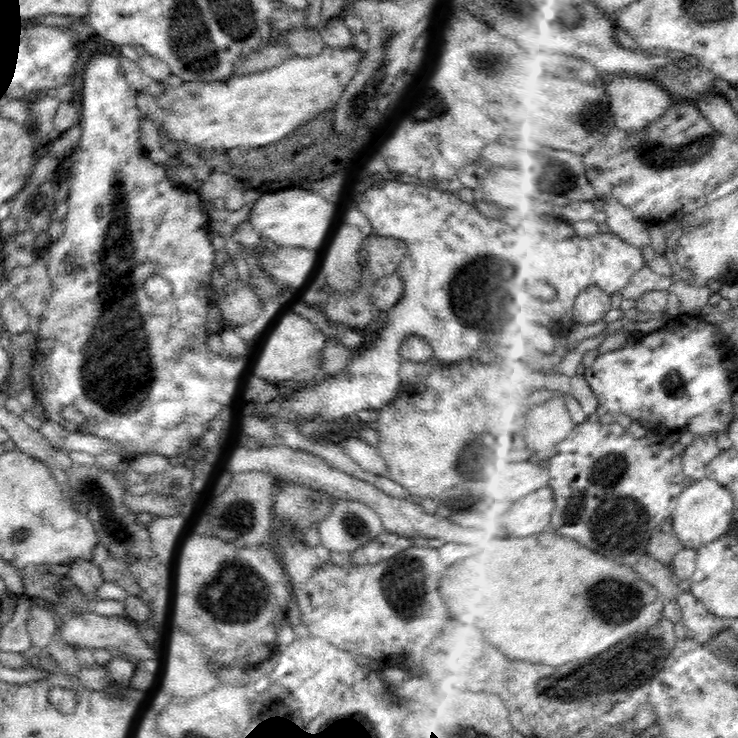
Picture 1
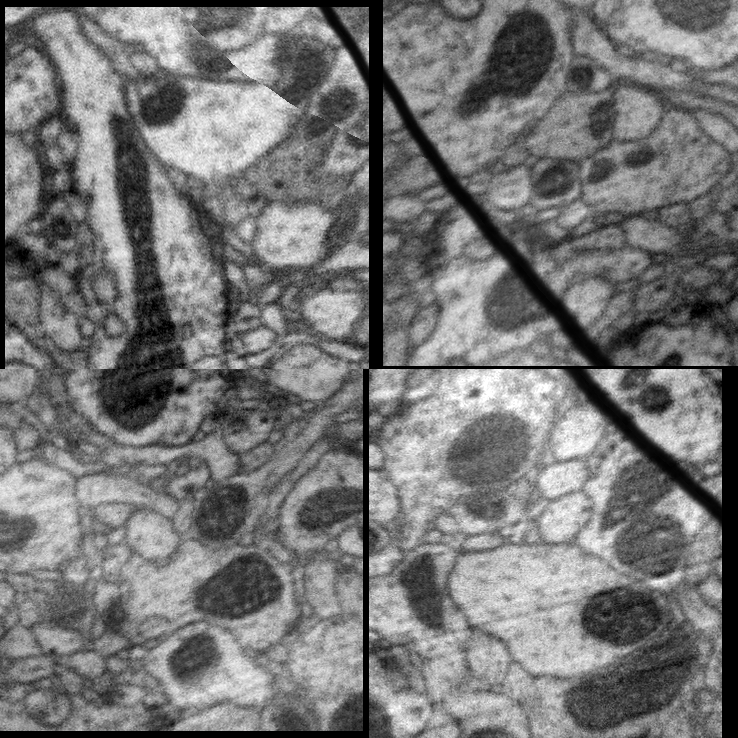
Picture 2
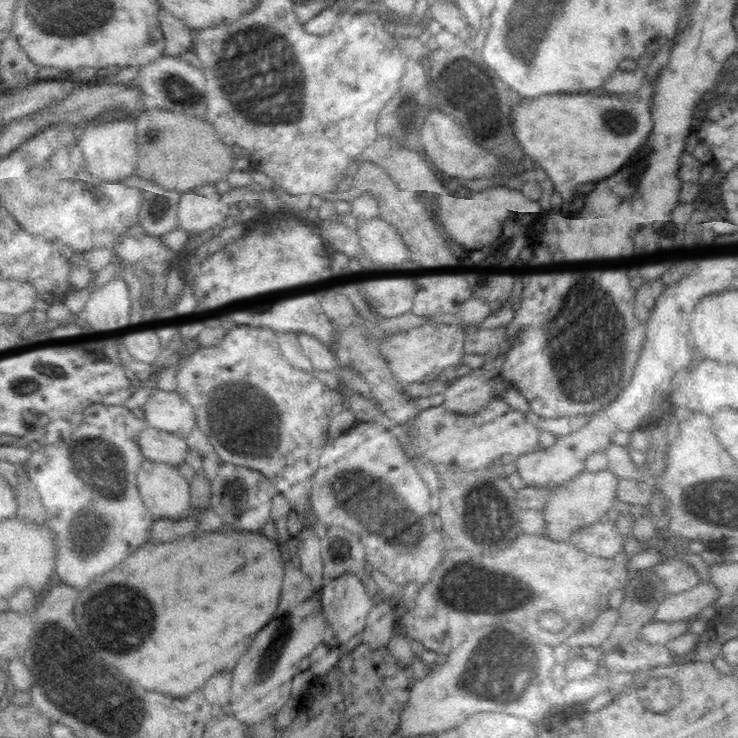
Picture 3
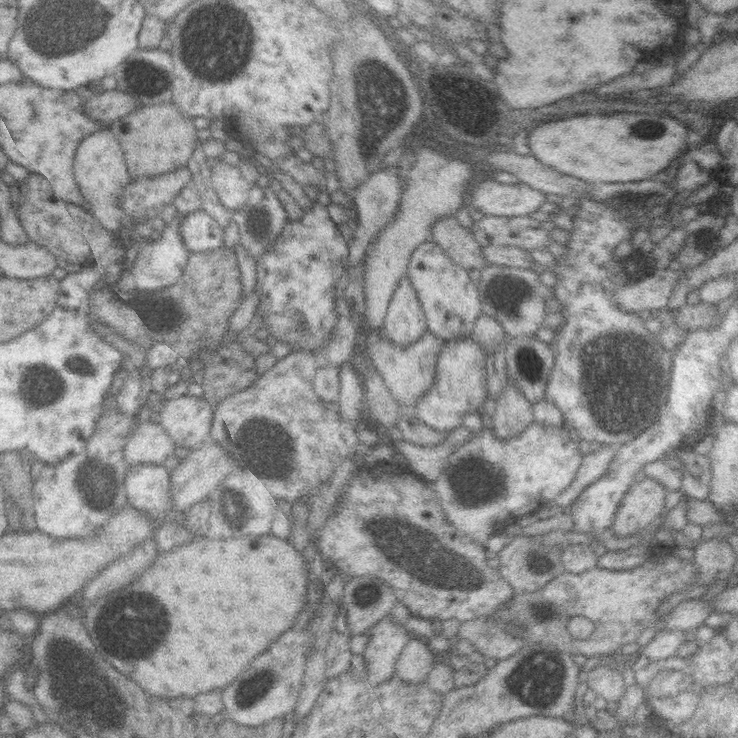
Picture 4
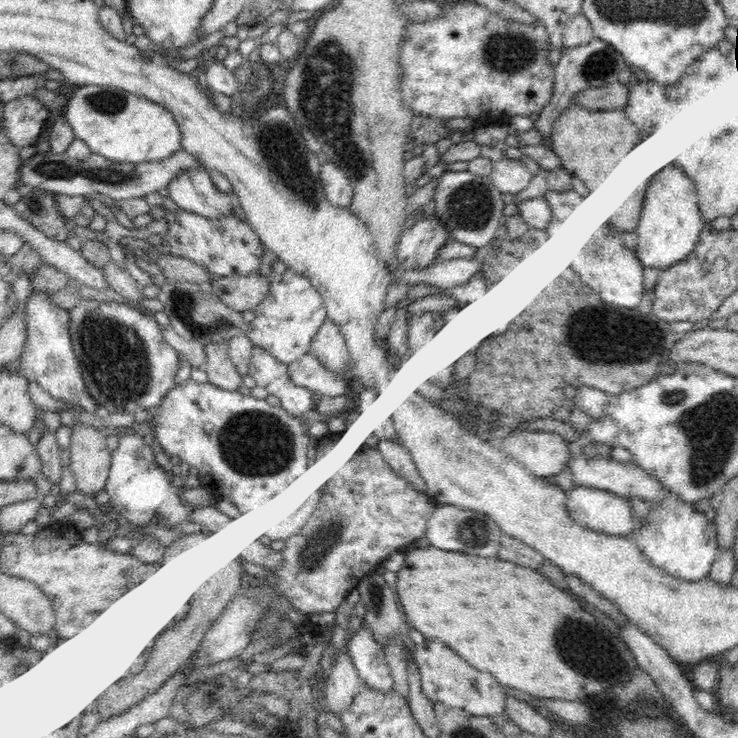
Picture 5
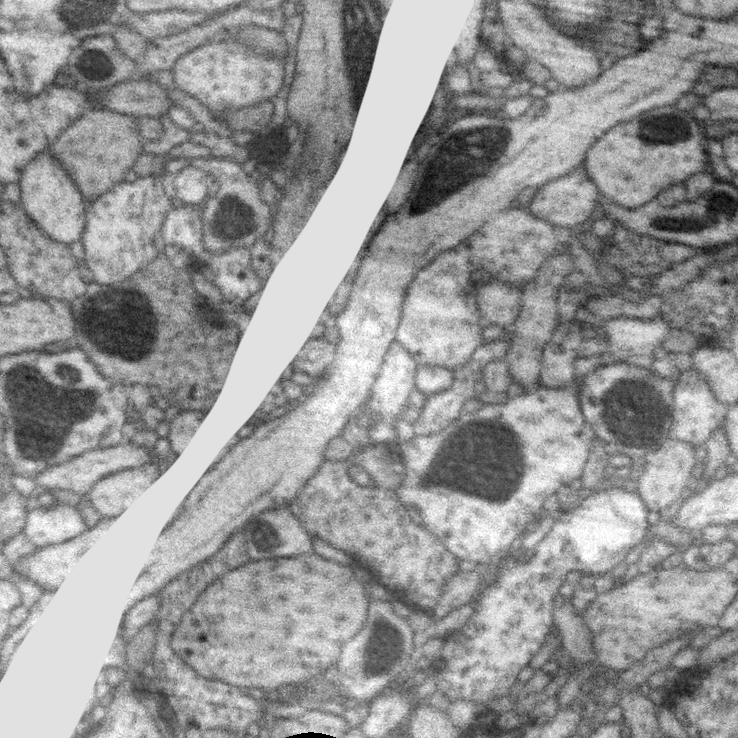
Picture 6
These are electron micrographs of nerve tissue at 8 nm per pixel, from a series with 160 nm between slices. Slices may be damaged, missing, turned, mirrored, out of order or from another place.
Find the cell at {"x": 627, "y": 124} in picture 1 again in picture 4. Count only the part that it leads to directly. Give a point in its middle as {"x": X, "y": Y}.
{"x": 100, "y": 171}

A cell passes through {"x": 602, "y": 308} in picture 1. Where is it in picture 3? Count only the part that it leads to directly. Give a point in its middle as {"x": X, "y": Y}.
{"x": 106, "y": 313}

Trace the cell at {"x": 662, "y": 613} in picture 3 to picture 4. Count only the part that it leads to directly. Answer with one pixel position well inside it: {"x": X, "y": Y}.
{"x": 735, "y": 600}

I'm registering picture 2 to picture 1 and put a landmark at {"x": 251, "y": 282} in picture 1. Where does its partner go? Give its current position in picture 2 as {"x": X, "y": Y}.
{"x": 266, "y": 308}

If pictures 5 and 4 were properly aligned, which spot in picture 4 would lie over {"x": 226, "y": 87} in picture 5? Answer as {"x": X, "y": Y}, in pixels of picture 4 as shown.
{"x": 505, "y": 112}

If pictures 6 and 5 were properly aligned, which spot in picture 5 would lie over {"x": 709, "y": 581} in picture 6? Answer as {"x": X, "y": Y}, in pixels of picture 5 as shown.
{"x": 15, "y": 553}

